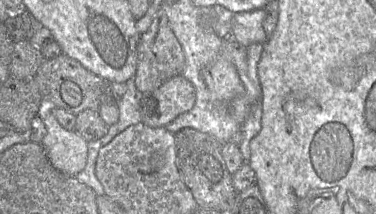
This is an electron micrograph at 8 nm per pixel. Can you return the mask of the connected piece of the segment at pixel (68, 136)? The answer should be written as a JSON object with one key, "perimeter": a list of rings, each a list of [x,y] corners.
{"perimeter":[[[44,103],[39,115],[47,129],[41,145],[55,169],[75,177],[87,164],[88,142],[75,130],[64,129],[53,115],[52,108]]]}

